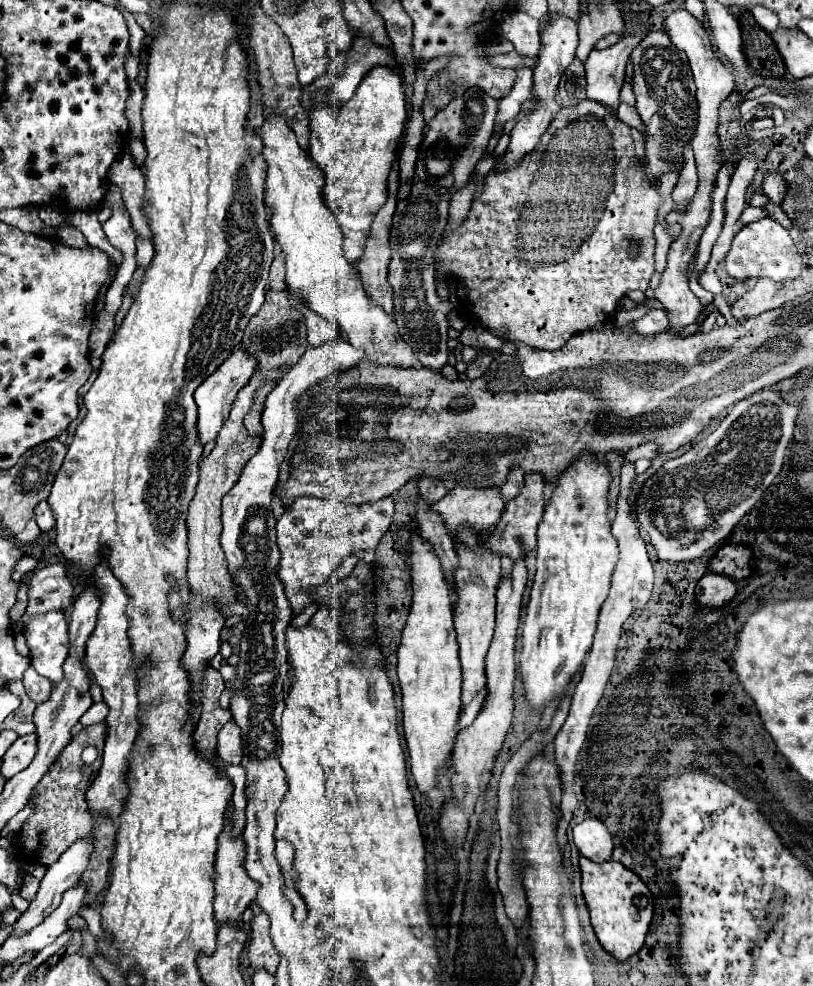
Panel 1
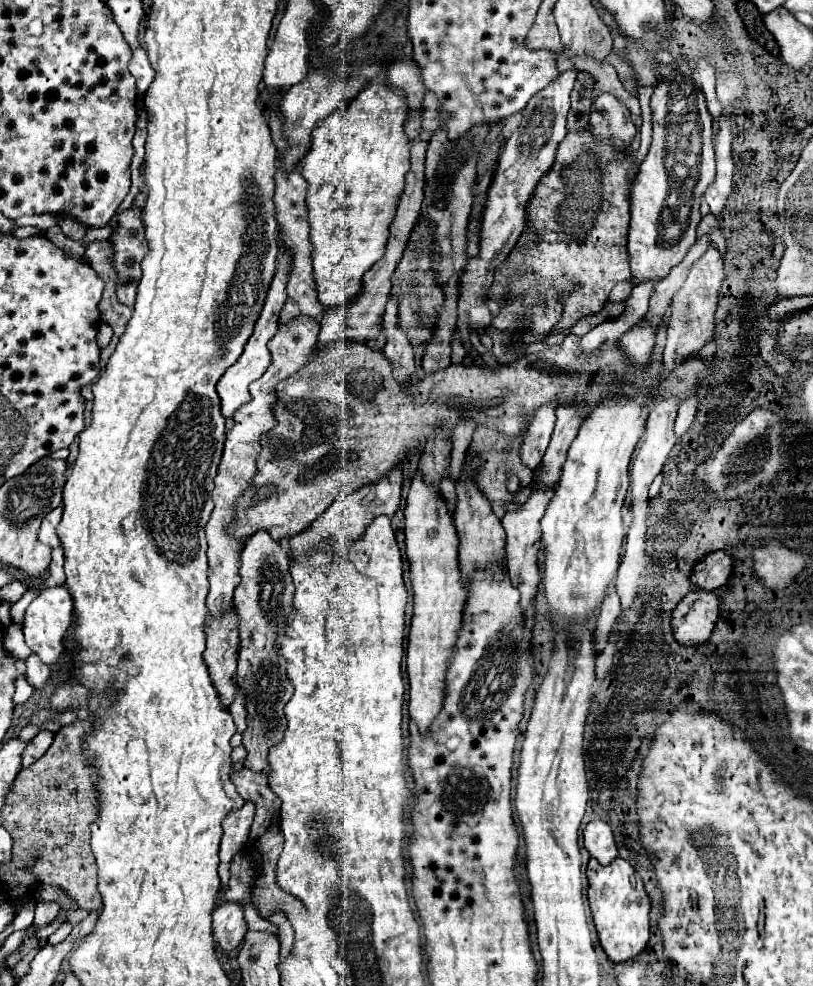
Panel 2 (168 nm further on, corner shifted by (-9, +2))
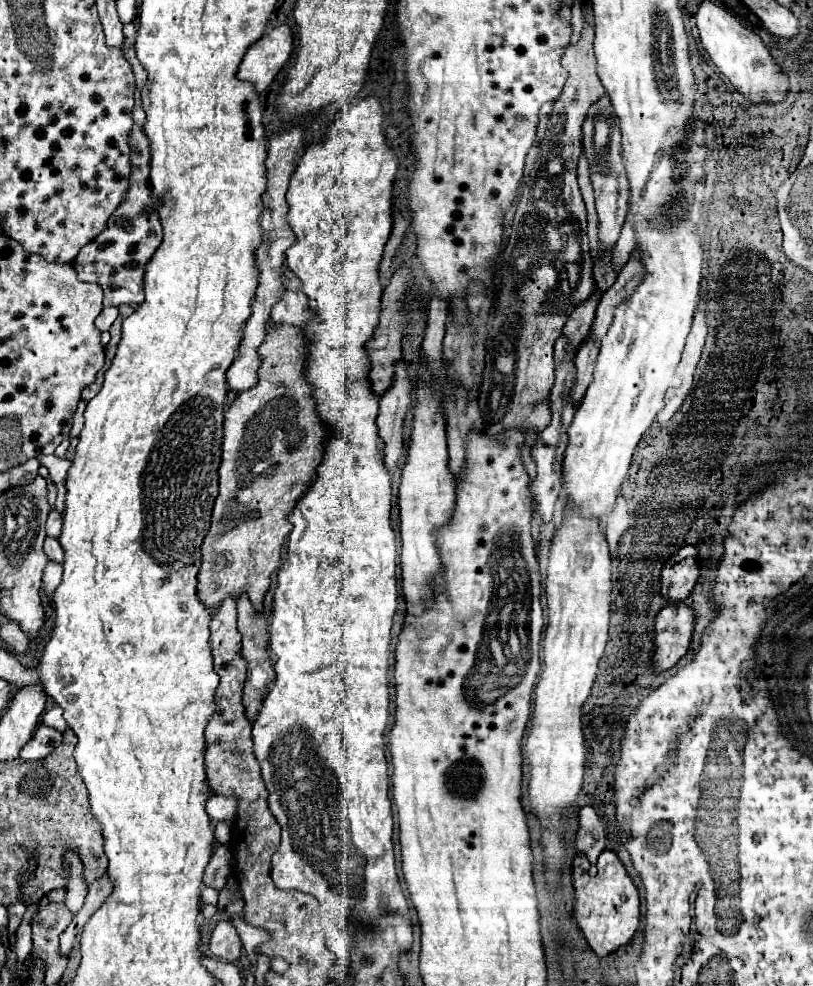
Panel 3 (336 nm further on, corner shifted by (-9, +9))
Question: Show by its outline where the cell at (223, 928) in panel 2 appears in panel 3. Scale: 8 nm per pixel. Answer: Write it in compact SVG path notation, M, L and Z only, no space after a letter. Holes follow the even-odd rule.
M228 920L218 922L218 926L212 932L208 948L216 958L222 958L226 962L234 962L242 954L242 942L238 938L238 932Z

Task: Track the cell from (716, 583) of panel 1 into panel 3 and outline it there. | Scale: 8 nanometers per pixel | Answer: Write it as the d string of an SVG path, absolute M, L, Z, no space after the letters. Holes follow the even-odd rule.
M684 602L662 608L654 620L652 670L670 670L688 650L694 630L694 612Z

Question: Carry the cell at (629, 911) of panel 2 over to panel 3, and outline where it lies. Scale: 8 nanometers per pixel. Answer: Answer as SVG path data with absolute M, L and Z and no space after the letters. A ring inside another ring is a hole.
M604 850L592 870L584 854L576 854L572 860L572 886L574 886L574 920L584 934L588 946L596 956L608 956L620 946L628 944L640 926L640 898L632 878L626 874L618 856L612 850Z

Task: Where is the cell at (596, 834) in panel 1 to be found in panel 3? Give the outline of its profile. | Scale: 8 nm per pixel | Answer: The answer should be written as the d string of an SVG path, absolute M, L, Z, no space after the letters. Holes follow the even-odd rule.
M582 806L578 810L578 830L576 830L576 850L582 852L588 862L596 862L598 854L606 848L606 832L602 820L592 806Z

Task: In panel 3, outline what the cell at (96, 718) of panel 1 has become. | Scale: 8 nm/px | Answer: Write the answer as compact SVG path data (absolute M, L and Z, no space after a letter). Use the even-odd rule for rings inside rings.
M54 706L52 710L44 712L42 722L48 724L48 726L52 726L52 728L56 728L58 732L64 732L64 730L68 728L68 724L66 724L66 720L64 720L64 716L62 716L62 708L60 708L60 706Z

